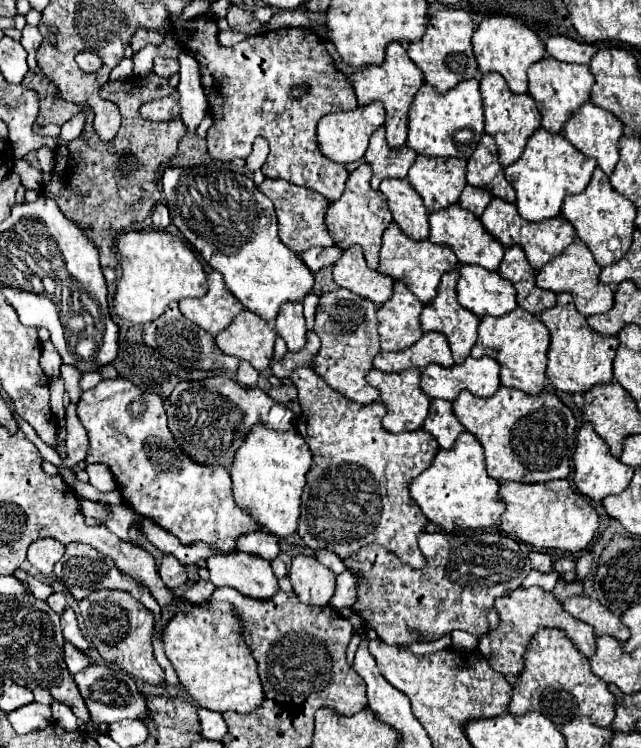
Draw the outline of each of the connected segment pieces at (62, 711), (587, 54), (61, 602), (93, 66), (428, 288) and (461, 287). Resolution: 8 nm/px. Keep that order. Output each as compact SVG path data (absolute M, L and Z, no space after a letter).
M54 699L51 710L52 718L56 724L69 732L80 730L80 720L74 716L74 712L64 702Z
M552 36L546 40L548 56L562 60L562 62L576 62L576 64L590 64L590 58L596 54L598 46L588 42L578 42L566 36Z
M54 592L46 602L48 602L48 606L50 606L56 614L62 614L62 612L68 608L68 600L66 600L66 596L60 594L60 592Z
M82 52L82 54L78 54L76 62L86 72L96 72L100 68L100 58L94 52Z
M392 222L384 236L382 236L382 250L380 250L380 272L394 276L396 280L402 280L404 284L408 284L410 292L414 292L424 304L432 302L436 298L436 288L440 284L440 278L444 272L456 268L458 260L456 254L452 252L452 248L446 248L442 244L430 244L430 240L424 242L416 242L412 238L408 238L396 222Z
M460 266L458 270L458 300L476 316L504 316L518 306L516 288L498 272L480 266Z

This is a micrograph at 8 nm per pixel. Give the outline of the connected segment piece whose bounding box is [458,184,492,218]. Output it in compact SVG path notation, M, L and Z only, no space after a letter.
M466 184L466 188L462 190L458 202L460 202L462 208L474 212L474 214L480 218L490 200L492 200L492 194L490 194L490 192L486 192L484 188L476 188L476 186Z

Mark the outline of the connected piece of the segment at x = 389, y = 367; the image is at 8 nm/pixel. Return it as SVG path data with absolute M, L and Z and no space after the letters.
M426 332L412 348L404 348L400 352L382 350L372 364L382 372L402 372L408 368L426 368L432 362L446 368L454 364L450 344L440 332Z

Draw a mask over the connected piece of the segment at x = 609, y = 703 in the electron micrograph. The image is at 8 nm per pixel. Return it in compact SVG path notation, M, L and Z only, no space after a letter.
M542 628L532 638L528 652L524 654L526 666L524 672L518 676L518 682L512 692L512 714L526 714L526 712L542 712L554 724L562 726L578 716L588 716L600 728L610 728L616 718L616 696L608 690L608 684L592 674L590 660L572 644L560 628Z

